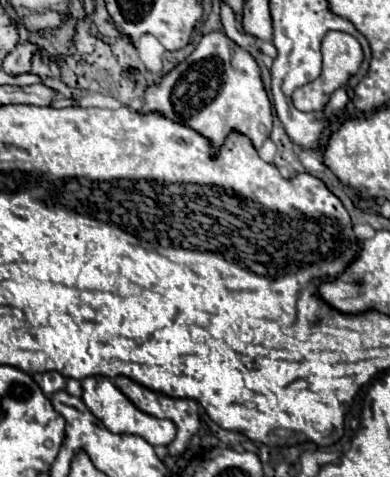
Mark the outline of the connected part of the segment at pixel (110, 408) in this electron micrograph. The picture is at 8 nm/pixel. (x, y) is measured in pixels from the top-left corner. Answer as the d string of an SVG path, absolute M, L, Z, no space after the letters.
M90 376L86 380L82 380L82 400L88 406L88 410L110 430L116 434L136 434L142 436L144 440L148 440L152 446L168 446L174 436L176 436L176 426L172 420L160 420L156 416L150 416L142 410L138 410L118 388L116 384L106 378L106 376Z

